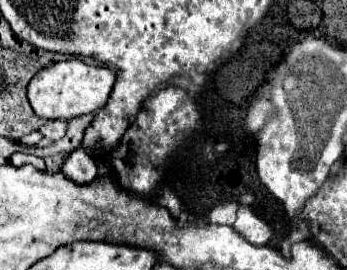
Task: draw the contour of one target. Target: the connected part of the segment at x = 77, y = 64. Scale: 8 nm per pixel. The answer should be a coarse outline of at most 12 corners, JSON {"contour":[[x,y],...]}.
{"contour":[[82,60],[42,68],[28,100],[48,120],[106,106],[116,72]]}

